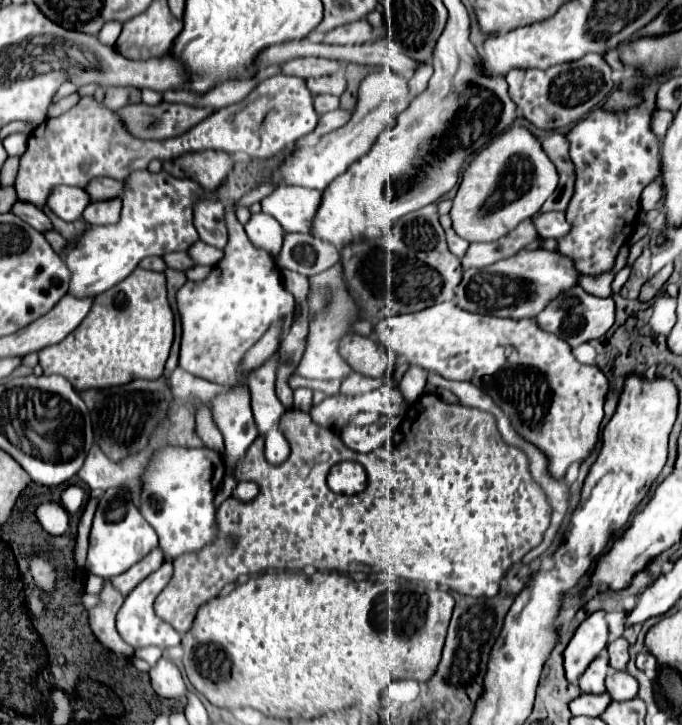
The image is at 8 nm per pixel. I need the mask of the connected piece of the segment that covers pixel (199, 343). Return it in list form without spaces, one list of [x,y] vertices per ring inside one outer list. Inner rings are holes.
[[[235,205],[225,207],[225,225],[227,225],[229,241],[223,249],[221,261],[211,267],[209,275],[203,281],[185,281],[185,285],[177,291],[177,309],[181,315],[181,327],[183,327],[179,367],[197,377],[203,377],[207,381],[233,387],[239,383],[239,363],[241,363],[241,357],[245,355],[245,351],[253,343],[257,343],[257,339],[261,339],[265,329],[269,329],[269,325],[275,319],[293,311],[295,299],[285,289],[283,279],[279,275],[281,271],[277,269],[277,265],[273,263],[269,253],[263,249],[257,249],[247,239],[243,225],[237,221]]]

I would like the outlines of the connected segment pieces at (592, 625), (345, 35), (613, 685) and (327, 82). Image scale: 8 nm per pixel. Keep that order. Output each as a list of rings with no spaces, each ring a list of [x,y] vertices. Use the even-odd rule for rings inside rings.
[[[603,611],[591,613],[575,631],[569,645],[563,651],[563,669],[569,683],[577,683],[577,679],[585,673],[589,663],[599,655],[601,649],[607,647],[607,621],[603,619]]]
[[[367,19],[353,21],[349,25],[341,25],[325,33],[325,43],[331,45],[357,45],[357,43],[369,43],[375,37],[373,27],[367,23]]]
[[[611,671],[605,677],[605,685],[607,685],[607,693],[611,695],[611,699],[617,699],[617,701],[637,697],[637,689],[639,689],[637,679],[631,677],[627,671]]]
[[[329,75],[329,77],[315,77],[305,79],[311,93],[331,93],[341,95],[345,91],[345,79],[341,75]]]

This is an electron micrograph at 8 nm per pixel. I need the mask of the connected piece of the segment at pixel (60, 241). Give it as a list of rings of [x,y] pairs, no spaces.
[[[45,231],[43,233],[45,235],[45,239],[49,241],[49,245],[55,249],[55,253],[61,253],[63,251],[63,247],[65,247],[65,237],[63,235],[59,235],[57,231]]]

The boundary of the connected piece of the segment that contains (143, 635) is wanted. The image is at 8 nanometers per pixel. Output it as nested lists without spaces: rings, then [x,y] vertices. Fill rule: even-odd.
[[[163,561],[163,565],[151,573],[147,579],[143,579],[125,599],[123,607],[119,609],[117,613],[117,633],[119,637],[129,643],[133,649],[143,649],[143,647],[149,647],[149,645],[155,645],[155,647],[173,647],[173,645],[179,645],[181,643],[181,635],[165,621],[161,621],[155,611],[153,611],[153,601],[157,597],[157,593],[161,593],[161,589],[169,583],[171,579],[171,573],[173,573],[173,565],[171,561]]]

